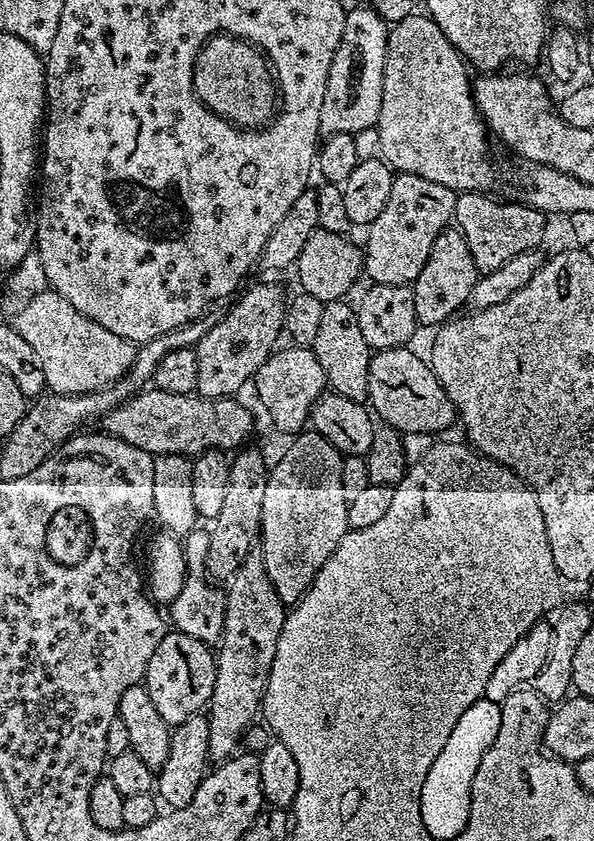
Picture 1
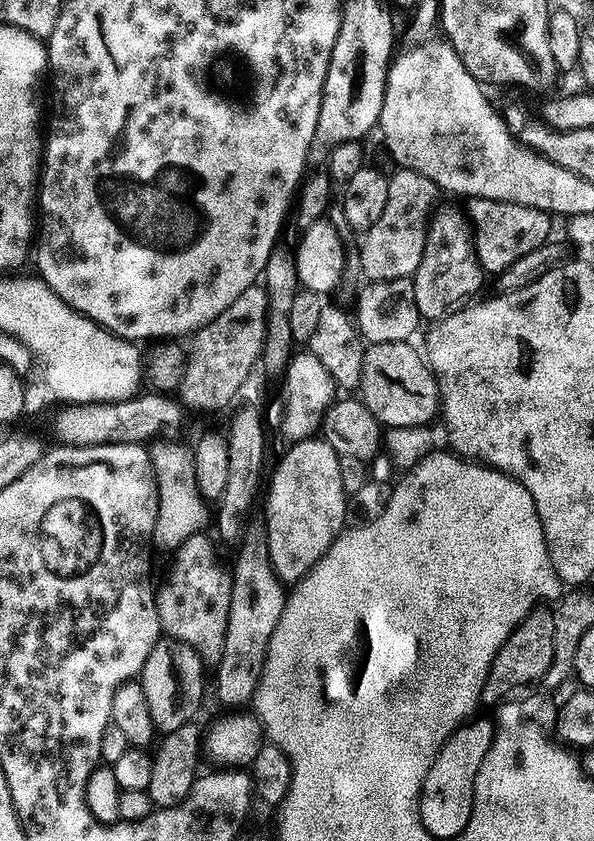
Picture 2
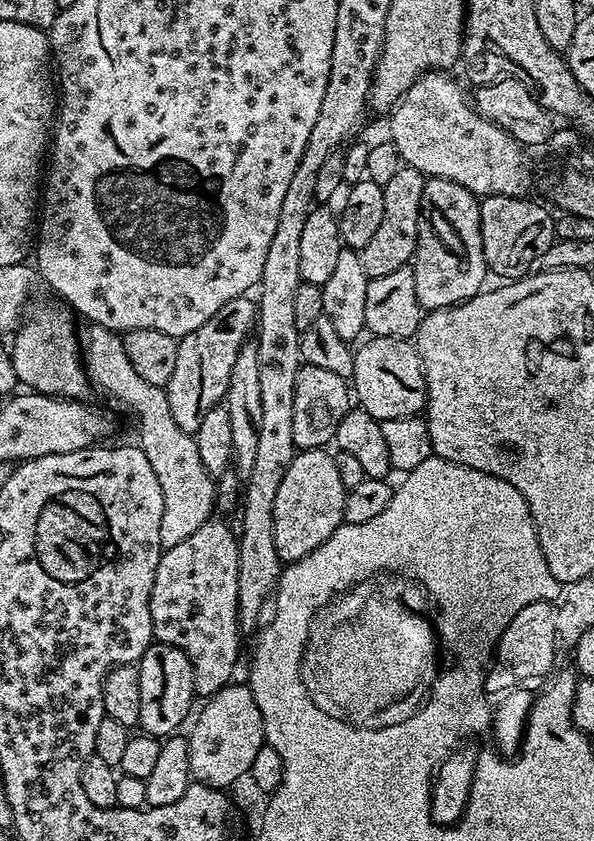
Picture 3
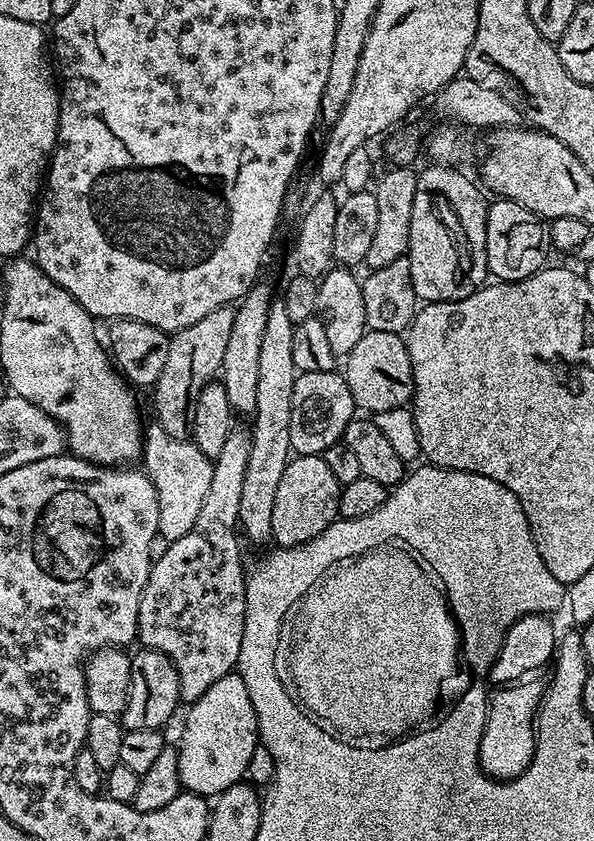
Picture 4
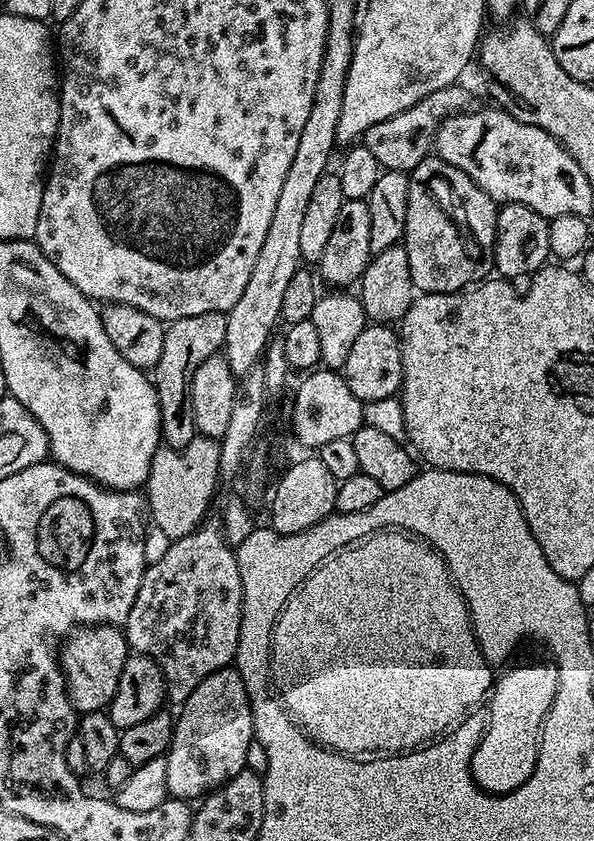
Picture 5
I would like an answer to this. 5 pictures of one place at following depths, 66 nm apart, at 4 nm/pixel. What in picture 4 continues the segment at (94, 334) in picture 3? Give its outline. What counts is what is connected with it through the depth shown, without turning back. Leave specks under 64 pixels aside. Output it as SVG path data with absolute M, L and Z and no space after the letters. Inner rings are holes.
M157 422L145 427L144 447L142 449L142 468L148 473L150 482L154 482L158 494L159 530L165 541L171 542L182 537L194 526L198 513L202 510L203 499L210 490L213 474L212 460L198 450L192 441L177 441L166 434L166 430Z

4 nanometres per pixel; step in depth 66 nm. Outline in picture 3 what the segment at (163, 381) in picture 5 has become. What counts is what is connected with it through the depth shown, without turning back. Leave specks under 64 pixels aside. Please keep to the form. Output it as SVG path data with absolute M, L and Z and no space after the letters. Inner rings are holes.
M243 295L226 302L210 322L202 322L198 330L190 330L190 334L179 337L178 358L166 391L170 415L181 434L195 434L202 418L228 395L230 370L234 370L238 350L242 350L256 326L258 304L255 299L248 299L252 298Z

